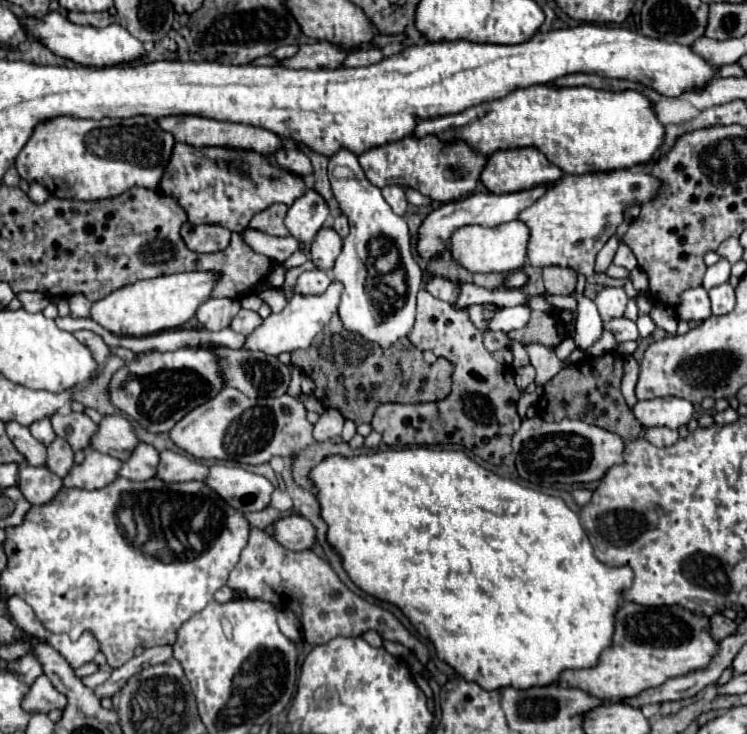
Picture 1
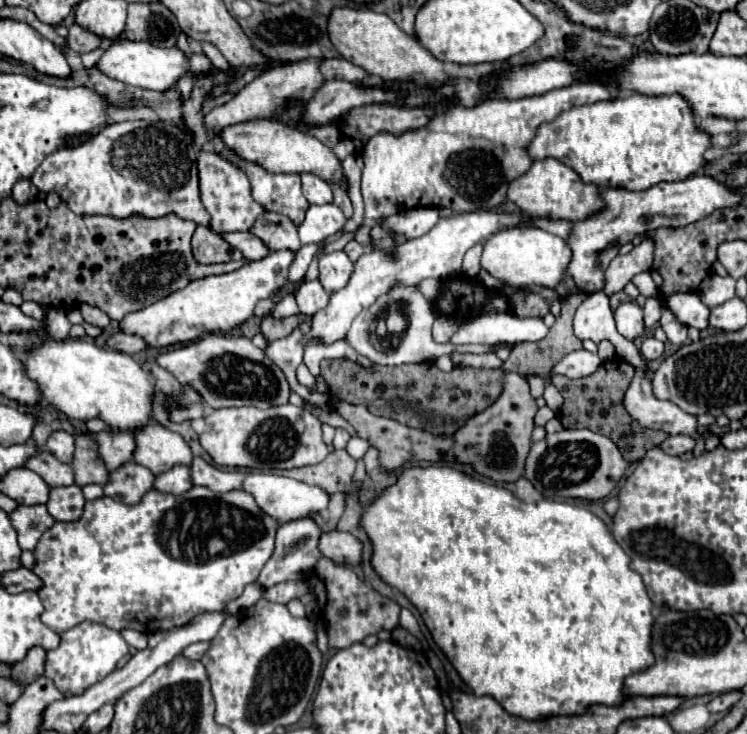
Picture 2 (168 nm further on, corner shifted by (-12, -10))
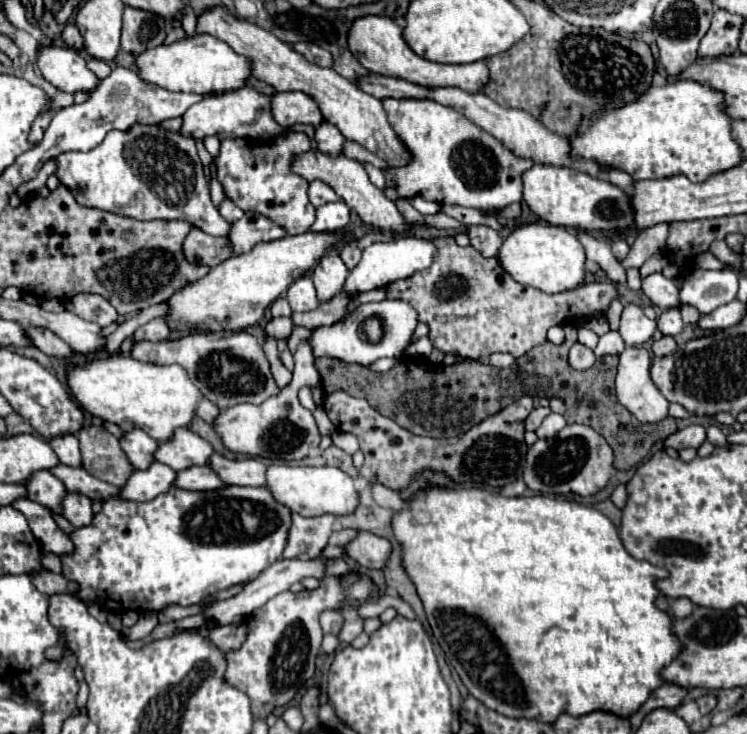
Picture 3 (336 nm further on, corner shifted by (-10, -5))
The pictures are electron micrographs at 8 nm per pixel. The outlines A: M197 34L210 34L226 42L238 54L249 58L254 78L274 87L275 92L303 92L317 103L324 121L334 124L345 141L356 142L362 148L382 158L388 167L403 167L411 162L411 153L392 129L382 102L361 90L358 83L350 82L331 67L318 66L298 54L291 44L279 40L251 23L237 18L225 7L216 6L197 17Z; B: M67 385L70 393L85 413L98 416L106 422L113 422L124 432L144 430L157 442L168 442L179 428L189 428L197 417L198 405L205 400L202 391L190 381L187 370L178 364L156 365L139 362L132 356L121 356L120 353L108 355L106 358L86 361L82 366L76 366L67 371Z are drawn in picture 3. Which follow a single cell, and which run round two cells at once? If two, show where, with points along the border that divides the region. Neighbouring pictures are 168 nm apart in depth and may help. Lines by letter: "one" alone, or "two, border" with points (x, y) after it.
A: one
B: one

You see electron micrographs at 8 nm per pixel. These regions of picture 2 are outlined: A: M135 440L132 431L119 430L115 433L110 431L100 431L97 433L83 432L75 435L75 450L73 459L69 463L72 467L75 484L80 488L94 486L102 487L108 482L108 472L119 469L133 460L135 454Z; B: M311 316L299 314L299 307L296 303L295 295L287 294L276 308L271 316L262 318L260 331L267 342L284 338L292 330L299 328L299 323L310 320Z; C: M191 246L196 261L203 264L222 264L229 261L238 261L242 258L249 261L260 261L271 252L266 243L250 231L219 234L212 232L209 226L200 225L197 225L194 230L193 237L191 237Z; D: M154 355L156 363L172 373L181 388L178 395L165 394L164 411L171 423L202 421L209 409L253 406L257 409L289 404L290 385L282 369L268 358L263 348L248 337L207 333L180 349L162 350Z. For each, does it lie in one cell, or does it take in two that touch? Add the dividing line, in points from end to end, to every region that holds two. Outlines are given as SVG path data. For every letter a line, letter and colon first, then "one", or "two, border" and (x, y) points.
A: two, border (87, 432), (95, 443), (99, 458), (108, 471)
B: two, border (298, 314), (296, 313), (281, 319), (271, 316)
C: two, border (221, 236), (232, 244), (243, 257)
D: two, border (181, 384), (187, 382), (199, 394), (208, 409)

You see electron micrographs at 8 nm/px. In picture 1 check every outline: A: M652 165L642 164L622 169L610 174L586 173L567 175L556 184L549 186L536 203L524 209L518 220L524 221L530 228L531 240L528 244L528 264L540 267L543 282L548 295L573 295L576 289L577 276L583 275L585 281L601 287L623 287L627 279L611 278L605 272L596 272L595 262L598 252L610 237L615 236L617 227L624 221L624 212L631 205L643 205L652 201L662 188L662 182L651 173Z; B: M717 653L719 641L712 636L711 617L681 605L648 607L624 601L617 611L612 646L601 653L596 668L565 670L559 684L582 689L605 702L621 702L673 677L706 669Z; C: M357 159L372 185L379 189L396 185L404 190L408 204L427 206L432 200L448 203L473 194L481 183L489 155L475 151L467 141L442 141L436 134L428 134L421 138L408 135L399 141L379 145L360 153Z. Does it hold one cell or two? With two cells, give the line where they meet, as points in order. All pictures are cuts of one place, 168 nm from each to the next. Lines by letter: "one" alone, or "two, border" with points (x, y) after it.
A: two, border (542, 269), (551, 265), (569, 267), (577, 275)
B: one
C: two, border (403, 189), (411, 187), (432, 199)

